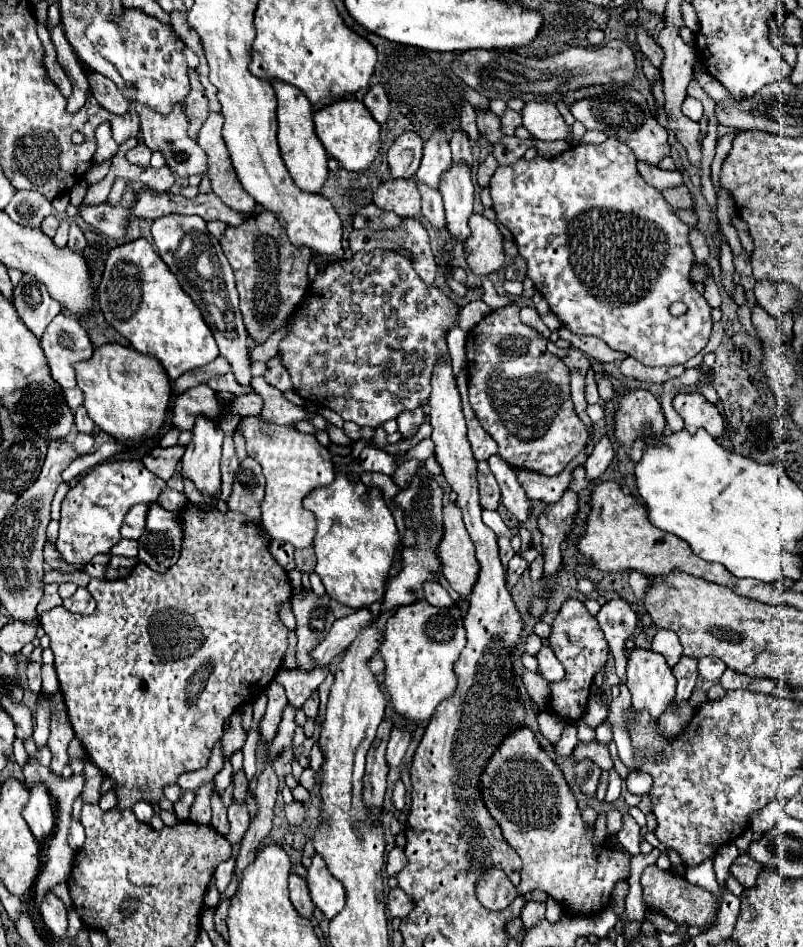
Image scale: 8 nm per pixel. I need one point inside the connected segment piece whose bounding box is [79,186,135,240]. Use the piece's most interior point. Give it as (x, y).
(112, 221)

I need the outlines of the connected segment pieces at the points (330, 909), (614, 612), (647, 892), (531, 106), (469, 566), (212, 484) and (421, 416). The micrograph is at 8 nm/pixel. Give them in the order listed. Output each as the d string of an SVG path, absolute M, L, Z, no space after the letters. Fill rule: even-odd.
M313 856L313 864L307 868L307 886L311 892L313 904L325 914L325 918L333 918L345 904L345 890L337 878L333 878L325 870L325 862L321 856Z
M615 598L615 600L609 600L607 604L603 604L595 618L599 620L601 630L609 642L611 654L615 658L617 676L625 684L627 682L627 676L625 676L627 658L623 654L623 648L625 648L625 640L633 636L633 630L637 626L637 616L625 600Z
M649 866L645 868L643 876L641 876L641 886L643 886L643 900L647 904L647 908L657 910L661 914L665 914L667 918L679 922L679 924L687 924L687 926L707 926L709 922L715 920L717 914L717 900L713 894L709 894L707 890L689 884L683 876L673 874L671 870L659 870L657 866Z
M525 102L521 110L523 126L537 140L565 140L567 124L553 102Z
M455 504L443 508L443 538L437 546L437 558L443 566L443 576L455 592L469 596L477 580L475 546L461 522L461 512Z
M199 416L193 426L193 438L185 448L181 462L183 462L183 478L193 480L203 494L215 496L217 490L221 488L221 472L219 472L221 444L223 444L223 430L219 428L219 420Z
M417 406L415 410L403 410L399 416L397 416L397 424L399 424L399 434L401 438L411 438L417 434L419 426L423 424L425 420L425 412L423 412L423 406Z

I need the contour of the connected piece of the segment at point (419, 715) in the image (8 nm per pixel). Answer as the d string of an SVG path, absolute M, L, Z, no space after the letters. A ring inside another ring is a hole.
M421 600L397 608L385 624L385 642L379 654L385 660L385 688L401 716L423 724L429 722L437 704L455 690L457 676L453 674L453 662L459 658L463 646L465 628L457 604L439 608Z

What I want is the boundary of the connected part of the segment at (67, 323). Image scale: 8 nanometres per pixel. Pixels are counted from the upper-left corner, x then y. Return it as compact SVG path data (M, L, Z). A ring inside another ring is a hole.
M57 314L41 336L41 348L53 380L61 388L75 388L73 364L87 360L93 352L93 344L83 326L71 316Z

